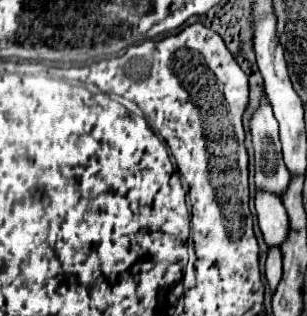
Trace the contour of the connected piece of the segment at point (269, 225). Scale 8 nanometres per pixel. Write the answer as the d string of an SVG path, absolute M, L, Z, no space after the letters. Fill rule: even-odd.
M256 192L256 214L268 248L280 248L284 236L288 236L288 212L276 194Z

